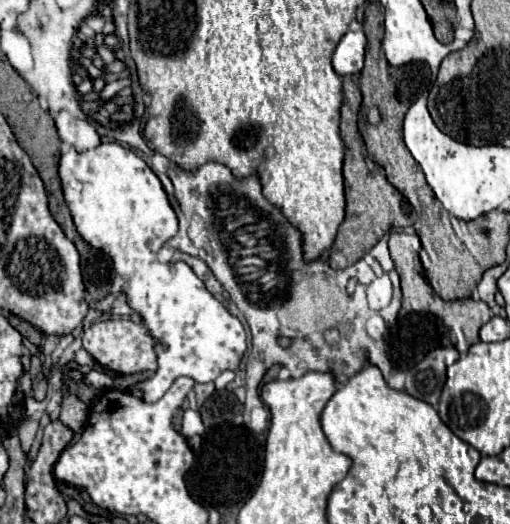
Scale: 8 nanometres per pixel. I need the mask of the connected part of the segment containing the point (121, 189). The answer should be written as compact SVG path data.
M102 142L88 152L74 148L62 152L60 180L80 236L114 260L116 272L124 278L128 304L144 318L150 334L168 346L168 350L156 346L160 368L158 374L140 384L144 400L160 400L178 376L214 382L224 370L236 372L246 352L242 322L206 290L204 282L186 263L181 261L181 267L170 273L170 266L156 260L158 250L176 236L178 220L150 166L118 142Z

